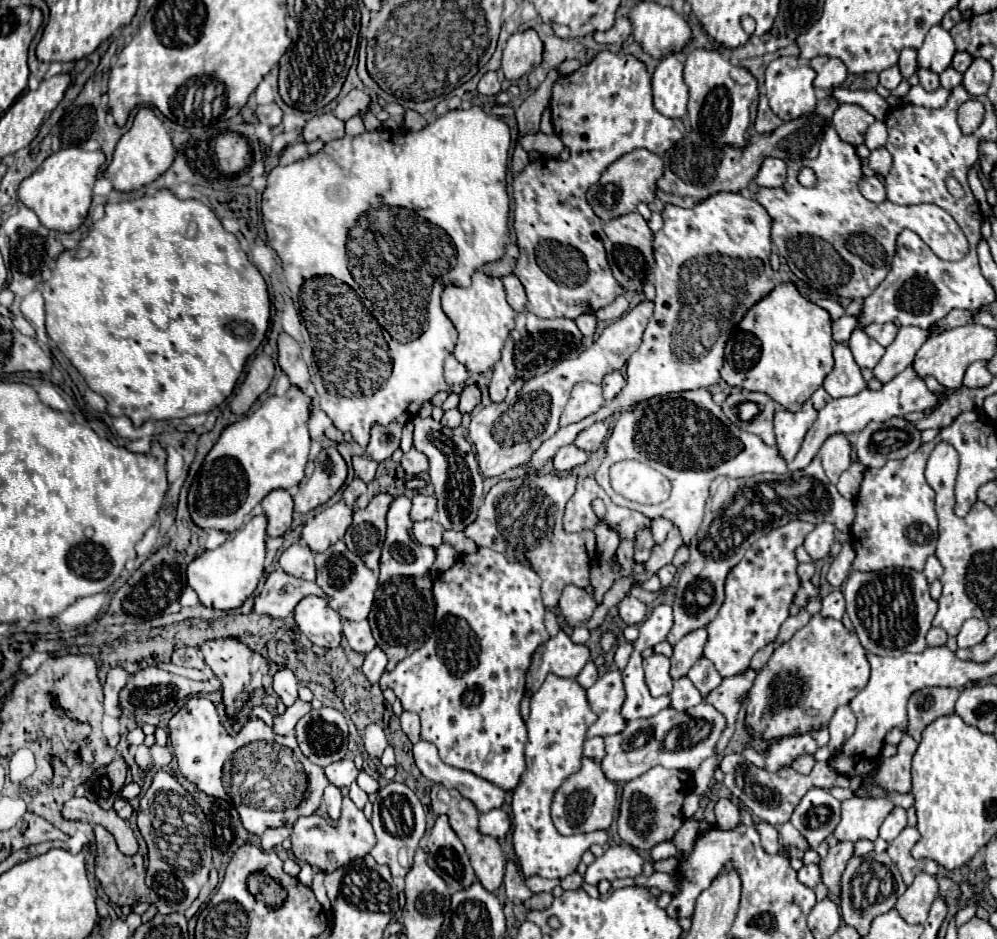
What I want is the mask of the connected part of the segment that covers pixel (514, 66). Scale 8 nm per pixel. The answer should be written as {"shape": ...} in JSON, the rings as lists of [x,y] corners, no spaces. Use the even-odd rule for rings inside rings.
{"shape":[[[528,29],[524,33],[514,33],[502,51],[502,73],[508,81],[516,81],[530,73],[542,59],[542,41]]]}

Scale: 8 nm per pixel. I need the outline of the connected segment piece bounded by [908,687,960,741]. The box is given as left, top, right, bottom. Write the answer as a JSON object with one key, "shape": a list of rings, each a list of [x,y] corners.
{"shape":[[[928,687],[916,691],[908,701],[908,733],[920,741],[920,735],[928,723],[942,715],[954,713],[954,703],[958,699],[958,689],[942,689],[942,687]]]}

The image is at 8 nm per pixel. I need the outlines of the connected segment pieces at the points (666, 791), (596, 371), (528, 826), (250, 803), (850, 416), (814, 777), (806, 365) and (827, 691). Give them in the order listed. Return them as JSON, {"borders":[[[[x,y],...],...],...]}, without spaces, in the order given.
{"borders":[[[[652,767],[640,777],[628,781],[622,789],[620,817],[618,817],[618,835],[624,843],[640,851],[650,851],[662,841],[672,841],[674,833],[684,823],[682,803],[688,793],[694,789],[692,773],[680,769]]],[[[642,299],[634,309],[630,309],[626,315],[622,315],[618,321],[608,325],[604,333],[590,345],[586,351],[582,351],[576,359],[566,359],[558,365],[554,365],[548,373],[528,379],[524,387],[518,391],[518,397],[514,403],[490,403],[488,407],[482,407],[470,423],[470,441],[476,447],[476,457],[480,471],[488,477],[500,477],[502,473],[524,465],[532,453],[560,429],[558,421],[562,415],[562,409],[570,397],[570,391],[580,381],[592,381],[602,383],[604,375],[618,371],[624,367],[628,357],[640,347],[642,333],[646,329],[648,319],[654,313],[654,301]]],[[[548,675],[542,687],[532,695],[530,717],[526,721],[526,771],[512,797],[514,851],[524,877],[540,875],[544,879],[562,879],[576,871],[584,851],[588,851],[592,845],[606,845],[608,841],[606,831],[562,837],[550,819],[552,797],[570,771],[580,769],[586,731],[594,721],[596,715],[590,711],[586,691],[574,679]]],[[[192,697],[188,703],[170,719],[170,741],[174,747],[174,755],[178,759],[180,773],[194,783],[200,791],[204,791],[210,797],[220,799],[232,799],[236,805],[244,827],[254,833],[262,835],[268,827],[280,827],[280,825],[292,825],[302,815],[312,815],[320,807],[322,793],[326,785],[330,783],[324,775],[324,769],[308,761],[296,743],[296,737],[284,737],[276,735],[268,725],[264,725],[260,719],[250,719],[248,725],[242,727],[238,735],[228,735],[222,727],[220,719],[216,719],[216,707],[206,697]]],[[[912,365],[906,367],[900,375],[896,375],[890,383],[886,383],[880,391],[870,391],[870,389],[864,389],[860,391],[858,395],[854,397],[842,397],[842,399],[834,399],[830,401],[820,413],[818,413],[818,419],[814,421],[814,425],[810,427],[810,431],[806,433],[804,437],[804,443],[802,443],[802,449],[800,453],[796,455],[796,459],[788,465],[790,471],[796,471],[796,469],[804,469],[812,459],[814,455],[818,453],[818,449],[822,447],[822,443],[830,437],[830,435],[836,435],[836,433],[844,433],[844,435],[850,435],[850,433],[858,433],[862,431],[868,423],[872,421],[888,421],[892,417],[902,417],[906,413],[912,413],[912,411],[924,411],[924,409],[930,409],[936,405],[936,395],[930,393],[930,389],[926,387],[924,379],[922,377],[916,377],[916,373],[912,371]]],[[[730,753],[724,755],[724,759],[720,761],[720,771],[724,773],[724,785],[760,819],[764,819],[770,825],[782,825],[786,821],[790,821],[790,815],[794,811],[794,807],[798,805],[798,801],[806,795],[806,791],[820,787],[820,789],[832,789],[834,781],[838,777],[838,773],[830,767],[828,761],[818,761],[814,765],[814,769],[810,771],[810,775],[800,775],[798,771],[794,771],[792,767],[784,767],[778,769],[776,773],[768,773],[766,769],[758,769],[756,765],[752,765],[744,755],[738,753]]],[[[784,283],[774,287],[760,303],[756,303],[740,321],[734,339],[726,345],[724,367],[720,369],[722,379],[730,387],[740,387],[748,391],[762,391],[770,395],[776,403],[780,403],[788,411],[800,411],[802,405],[810,399],[810,395],[822,387],[824,377],[832,371],[832,331],[830,331],[830,317],[828,313],[810,303],[806,297],[798,293],[792,283]]],[[[816,613],[790,641],[776,647],[768,663],[758,671],[748,691],[744,725],[750,737],[766,743],[776,737],[792,737],[792,733],[820,731],[840,705],[850,703],[864,689],[868,677],[870,665],[858,637],[850,637],[842,621]]]]}

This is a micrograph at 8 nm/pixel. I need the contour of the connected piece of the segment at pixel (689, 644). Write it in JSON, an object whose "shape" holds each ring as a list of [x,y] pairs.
{"shape":[[[696,629],[674,645],[674,655],[670,657],[670,661],[672,661],[670,675],[674,679],[688,675],[690,667],[702,657],[704,643],[706,643],[706,629]]]}

